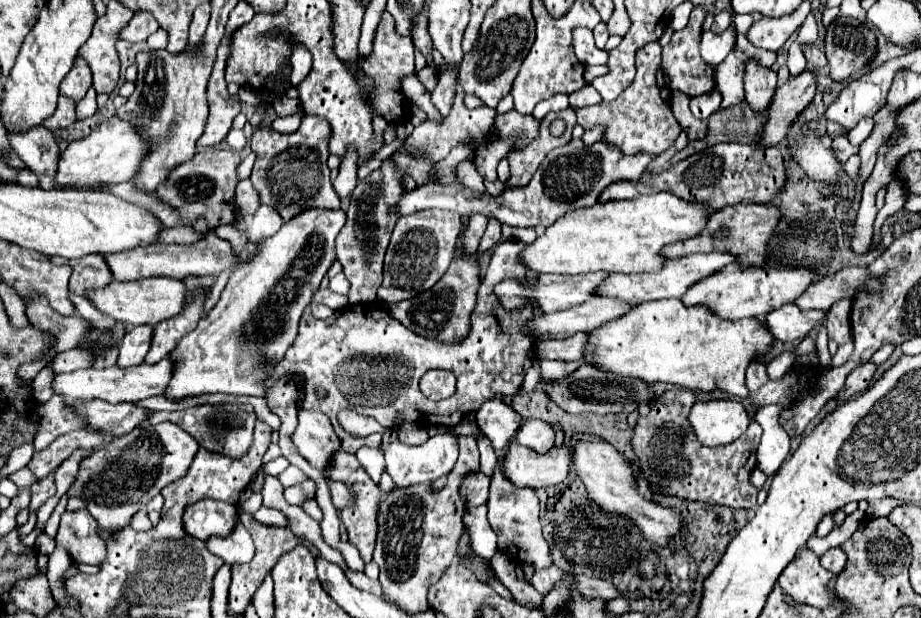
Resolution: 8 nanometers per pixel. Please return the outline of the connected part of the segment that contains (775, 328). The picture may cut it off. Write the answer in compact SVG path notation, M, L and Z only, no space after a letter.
M787 304L767 314L767 326L777 340L795 344L821 326L827 312L829 310L801 310L795 304Z

